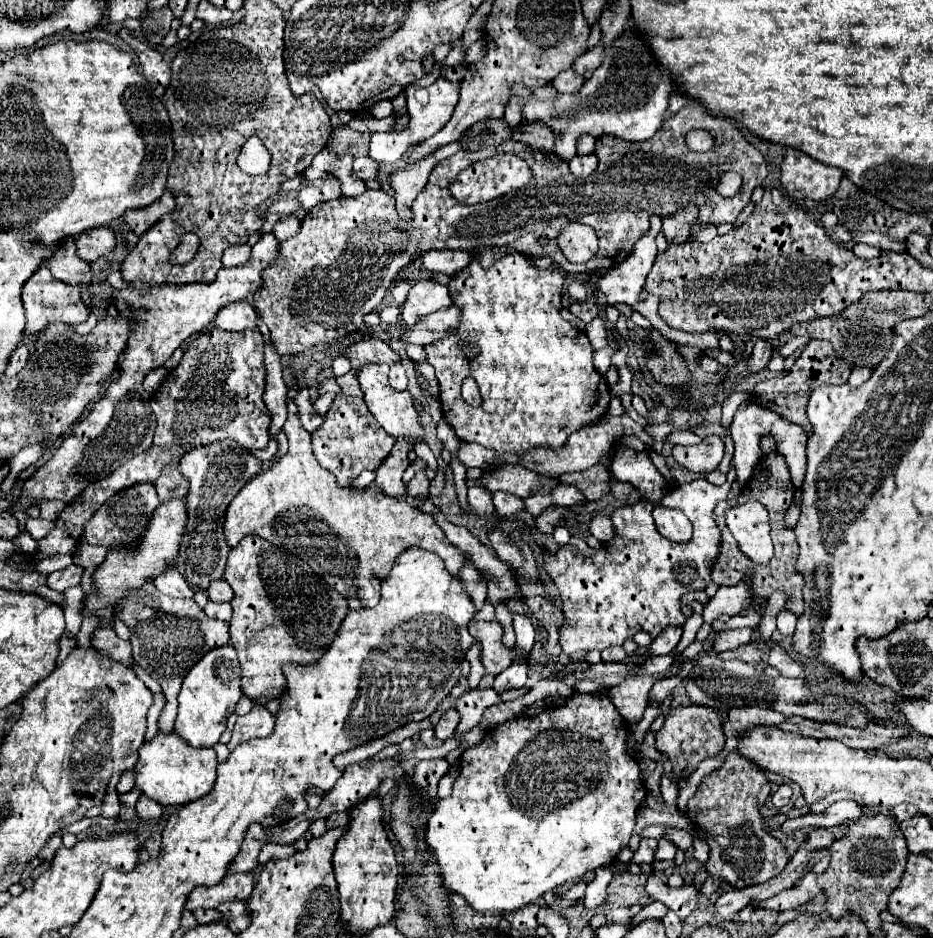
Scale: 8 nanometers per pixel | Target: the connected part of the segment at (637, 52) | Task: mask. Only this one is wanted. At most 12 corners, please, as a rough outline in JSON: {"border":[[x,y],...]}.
{"border":[[640,27],[606,49],[578,95],[530,99],[570,161],[582,133],[646,141],[668,113],[672,75]]}

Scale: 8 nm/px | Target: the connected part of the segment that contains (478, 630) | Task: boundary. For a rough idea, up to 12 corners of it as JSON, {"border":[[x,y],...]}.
{"border":[[472,621],[482,643],[480,661],[490,675],[512,665],[514,649],[502,643],[498,621]]}

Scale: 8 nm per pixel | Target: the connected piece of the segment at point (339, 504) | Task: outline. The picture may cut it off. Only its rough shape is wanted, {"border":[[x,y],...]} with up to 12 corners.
{"border":[[288,389],[280,463],[230,501],[226,543],[326,549],[324,581],[378,603],[396,557],[466,553],[432,515],[374,487],[338,487]]}

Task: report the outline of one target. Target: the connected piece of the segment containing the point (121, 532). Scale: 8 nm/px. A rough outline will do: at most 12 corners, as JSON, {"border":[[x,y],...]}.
{"border":[[152,483],[114,493],[84,525],[88,543],[132,545],[160,505]]}

